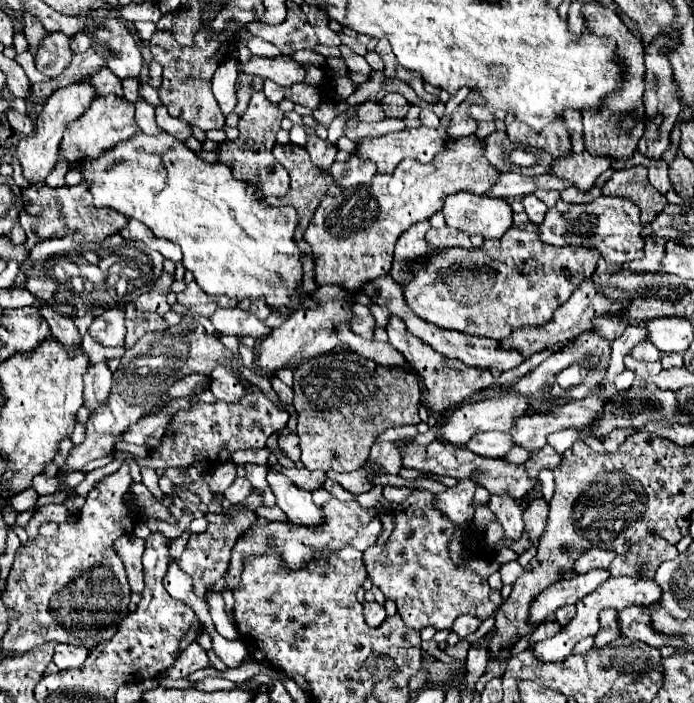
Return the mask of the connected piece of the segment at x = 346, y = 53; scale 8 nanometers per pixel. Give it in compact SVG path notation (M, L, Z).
M339 46L341 48L341 54L343 54L343 60L349 68L349 72L361 72L361 74L369 74L371 72L371 66L367 64L367 60L363 56L357 56L355 52L351 52L347 46Z

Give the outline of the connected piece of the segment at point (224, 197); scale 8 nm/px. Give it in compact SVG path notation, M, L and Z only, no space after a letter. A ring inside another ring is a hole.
M161 132L161 134L157 134L157 136L135 134L133 138L123 140L123 142L119 142L115 148L103 152L101 158L97 158L97 160L87 160L87 162L81 166L81 170L83 170L83 180L91 182L91 188L89 188L89 190L91 190L91 194L93 194L93 206L95 206L95 208L105 208L105 206L107 206L107 208L113 208L113 210L117 210L119 214L123 214L123 216L127 216L127 218L135 218L135 220L143 222L157 238L167 238L167 240L171 240L171 242L177 242L177 244L181 246L181 250L183 250L183 266L195 274L195 282L201 286L201 290L203 290L205 294L213 294L213 296L225 294L225 296L229 296L229 298L233 298L233 300L245 300L245 298L247 298L247 300L251 300L251 302L263 298L265 304L267 304L271 310L279 310L281 306L285 306L285 308L289 310L289 314L295 312L295 310L299 310L299 308L317 308L317 306L319 306L317 302L313 302L311 294L307 294L307 292L301 290L301 282L303 282L301 256L303 256L303 252L299 250L297 242L293 240L293 232L295 232L295 228L297 228L297 210L295 210L293 206L281 206L281 208L269 206L263 196L257 196L257 188L253 188L253 184L233 178L231 170L229 170L225 164L221 164L221 162L217 162L217 164L203 162L195 152L191 152L191 150L185 146L185 142L181 142L181 140L173 138L173 136L169 136L167 132ZM295 298L299 300L297 304L293 304Z

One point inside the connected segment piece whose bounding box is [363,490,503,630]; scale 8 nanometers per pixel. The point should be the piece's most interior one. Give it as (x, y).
(414, 568)

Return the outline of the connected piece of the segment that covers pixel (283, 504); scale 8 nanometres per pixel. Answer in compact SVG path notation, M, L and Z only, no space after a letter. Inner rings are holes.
M269 472L267 482L277 498L277 506L287 514L287 518L293 524L309 526L309 528L313 528L315 524L321 524L325 514L319 506L315 506L309 492L293 486L289 478L279 472Z

